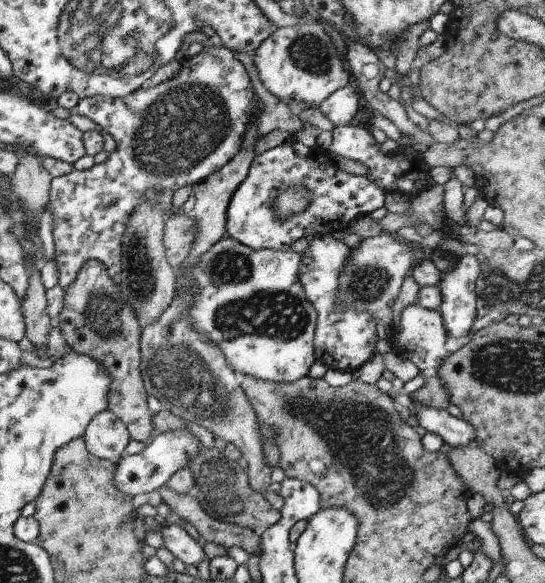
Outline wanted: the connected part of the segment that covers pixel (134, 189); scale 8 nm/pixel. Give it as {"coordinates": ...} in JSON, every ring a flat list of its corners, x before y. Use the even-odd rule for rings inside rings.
{"coordinates":[[221,45,203,46,197,55,180,61,176,75,157,85,146,84,116,99,101,95,79,99,75,107,76,115,89,118,110,134,115,149,103,163,51,179,45,210,52,215,54,260,59,275,57,286,67,289,77,271,88,261,101,263,109,279,117,282,121,271,121,237,133,207,144,200,144,191,159,187,159,191,166,189,174,192,181,187,197,184,218,171,241,147,249,119,258,108,261,111,261,103,255,97,245,68,236,59,235,53]]}

